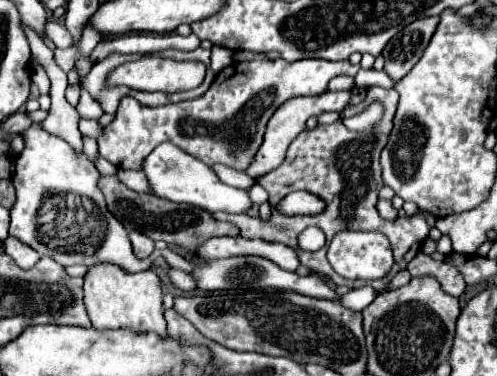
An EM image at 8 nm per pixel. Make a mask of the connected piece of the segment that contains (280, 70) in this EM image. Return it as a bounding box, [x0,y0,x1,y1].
[97,61,359,171]

